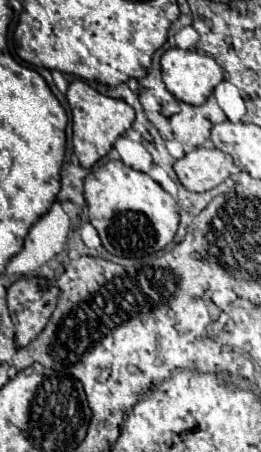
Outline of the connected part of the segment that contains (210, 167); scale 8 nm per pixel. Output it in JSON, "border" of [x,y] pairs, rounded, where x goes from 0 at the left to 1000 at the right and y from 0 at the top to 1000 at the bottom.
{"border":[[[736,330],[667,361],[682,400],[751,427],[782,427],[874,396],[874,352],[843,330]]]}

